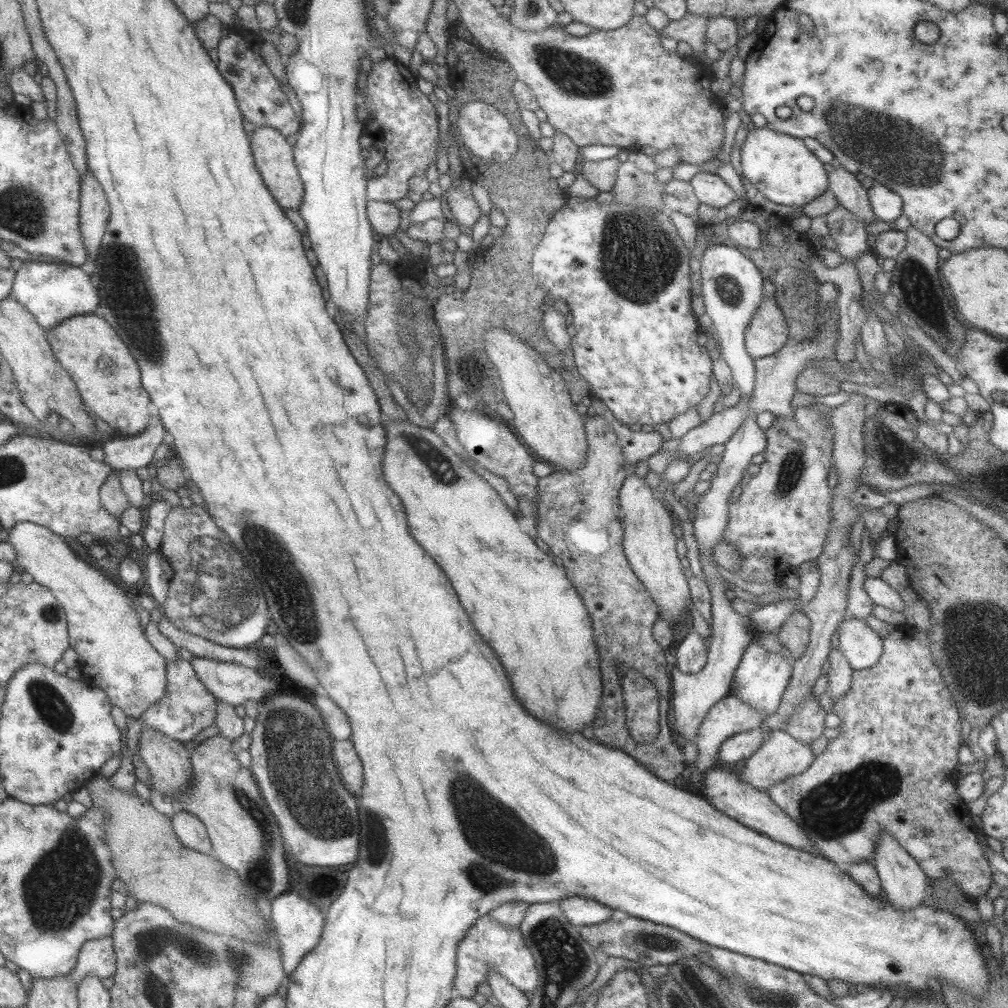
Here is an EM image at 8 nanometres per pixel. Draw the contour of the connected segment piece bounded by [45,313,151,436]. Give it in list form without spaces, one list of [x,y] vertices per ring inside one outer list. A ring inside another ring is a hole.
[[[94,313],[76,315],[45,329],[45,336],[53,354],[75,382],[85,406],[106,424],[123,436],[138,435],[149,425],[151,398],[141,383],[138,364],[104,317]]]

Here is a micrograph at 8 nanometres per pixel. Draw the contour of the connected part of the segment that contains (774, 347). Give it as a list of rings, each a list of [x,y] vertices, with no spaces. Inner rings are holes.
[[[766,297],[760,301],[759,307],[754,311],[753,317],[745,328],[744,338],[746,341],[746,351],[754,360],[764,356],[770,357],[789,344],[789,326],[785,321],[784,313],[779,307],[776,298]]]

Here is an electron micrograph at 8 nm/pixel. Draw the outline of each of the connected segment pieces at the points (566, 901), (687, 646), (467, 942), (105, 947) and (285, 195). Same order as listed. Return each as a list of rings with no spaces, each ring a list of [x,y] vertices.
[[[569,896],[558,900],[565,917],[577,927],[590,926],[607,921],[613,915],[613,908],[600,904],[597,900]]]
[[[690,629],[676,648],[677,667],[682,673],[696,674],[707,663],[708,649],[695,629]]]
[[[486,914],[476,921],[458,945],[457,975],[454,986],[460,992],[460,996],[471,998],[477,992],[478,984],[487,983],[487,976],[492,970],[496,970],[502,977],[507,978],[508,982],[524,992],[533,992],[539,985],[536,961],[524,942],[521,930],[502,926]]]
[[[111,936],[86,941],[80,949],[77,965],[68,976],[78,986],[83,978],[96,976],[100,979],[114,977],[117,972],[117,956]]]
[[[261,126],[256,128],[250,137],[252,156],[255,158],[255,165],[263,178],[264,184],[277,199],[278,205],[283,210],[299,210],[304,196],[304,185],[302,184],[298,167],[293,157],[293,146],[286,141],[286,137],[275,128]]]

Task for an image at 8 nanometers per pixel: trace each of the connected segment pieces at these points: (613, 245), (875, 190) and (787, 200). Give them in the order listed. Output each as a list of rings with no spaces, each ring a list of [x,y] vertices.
[[[595,197],[585,198],[582,203],[578,202],[574,205],[565,204],[546,227],[544,237],[534,252],[531,272],[534,282],[550,296],[550,299],[565,300],[570,307],[573,317],[572,323],[576,329],[576,335],[571,338],[570,351],[577,365],[577,370],[592,385],[592,395],[601,399],[620,422],[625,425],[641,424],[653,427],[657,424],[668,424],[678,415],[684,414],[689,408],[700,404],[706,394],[710,392],[713,362],[708,355],[707,348],[700,346],[696,341],[698,334],[703,329],[694,316],[694,311],[692,311],[690,256],[688,256],[688,248],[684,246],[676,226],[669,218],[669,214],[640,209],[614,201],[610,204],[602,204]]]
[[[874,183],[867,191],[877,220],[892,223],[903,214],[904,202],[897,192],[880,183]]]
[[[767,126],[756,127],[749,131],[740,151],[743,175],[759,190],[761,196],[766,196],[768,200],[776,204],[804,207],[808,202],[812,202],[813,198],[828,189],[826,164],[816,158],[816,155],[804,144],[801,138],[777,133]]]

